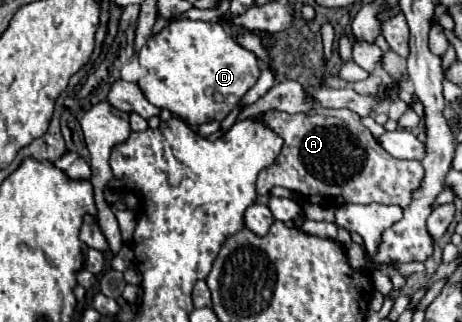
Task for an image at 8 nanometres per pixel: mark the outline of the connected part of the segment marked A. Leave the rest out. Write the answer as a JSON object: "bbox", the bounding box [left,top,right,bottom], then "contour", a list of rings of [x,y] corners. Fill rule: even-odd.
{"bbox":[256,109,424,209],"contour":[[[316,109],[308,113],[288,115],[282,111],[268,111],[258,117],[268,129],[284,139],[284,147],[274,165],[262,169],[256,181],[256,191],[268,195],[272,187],[290,189],[308,203],[340,207],[346,203],[358,205],[398,205],[402,209],[412,201],[412,189],[420,185],[424,167],[420,161],[406,161],[390,157],[372,133],[360,123],[360,117],[348,109],[338,111]]]}

